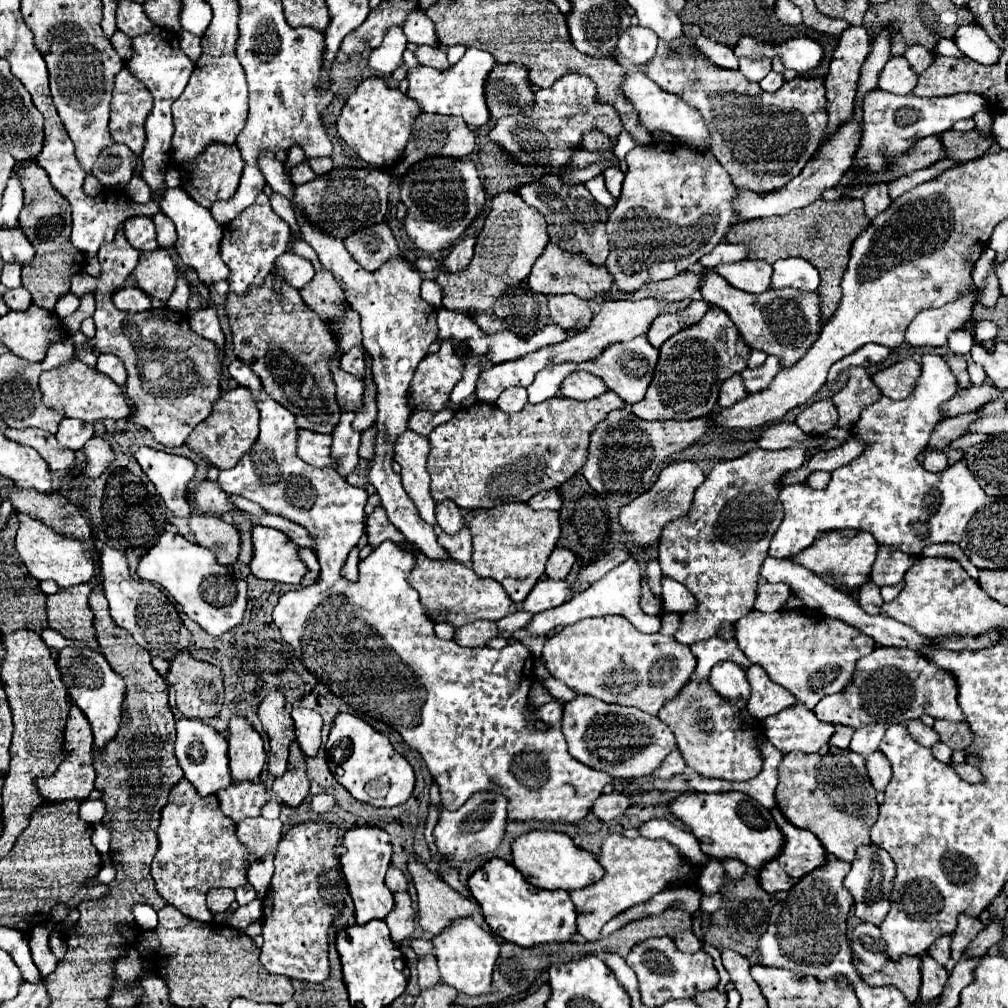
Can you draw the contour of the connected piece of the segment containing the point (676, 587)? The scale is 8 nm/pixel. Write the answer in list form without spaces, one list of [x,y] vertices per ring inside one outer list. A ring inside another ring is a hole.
[[[663,578],[663,594],[661,594],[661,608],[663,612],[673,612],[673,614],[691,614],[697,608],[697,600],[693,594],[689,594],[689,590],[671,580],[671,578]]]

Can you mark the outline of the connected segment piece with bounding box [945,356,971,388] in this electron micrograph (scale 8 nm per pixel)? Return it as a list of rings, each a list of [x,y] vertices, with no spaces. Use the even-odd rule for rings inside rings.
[[[945,356],[945,360],[947,360],[951,372],[957,376],[959,386],[961,386],[961,388],[969,388],[971,382],[969,382],[969,374],[967,374],[967,362],[965,362],[965,358],[961,358],[961,356]]]

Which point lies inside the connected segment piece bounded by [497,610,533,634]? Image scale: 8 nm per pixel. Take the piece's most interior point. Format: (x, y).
(518, 619)

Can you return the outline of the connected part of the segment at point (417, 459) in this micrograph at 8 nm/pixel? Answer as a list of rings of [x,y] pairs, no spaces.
[[[405,430],[395,442],[395,462],[401,466],[403,488],[415,502],[421,518],[435,524],[435,500],[429,494],[429,472],[425,466],[431,450],[429,446],[427,436]]]

